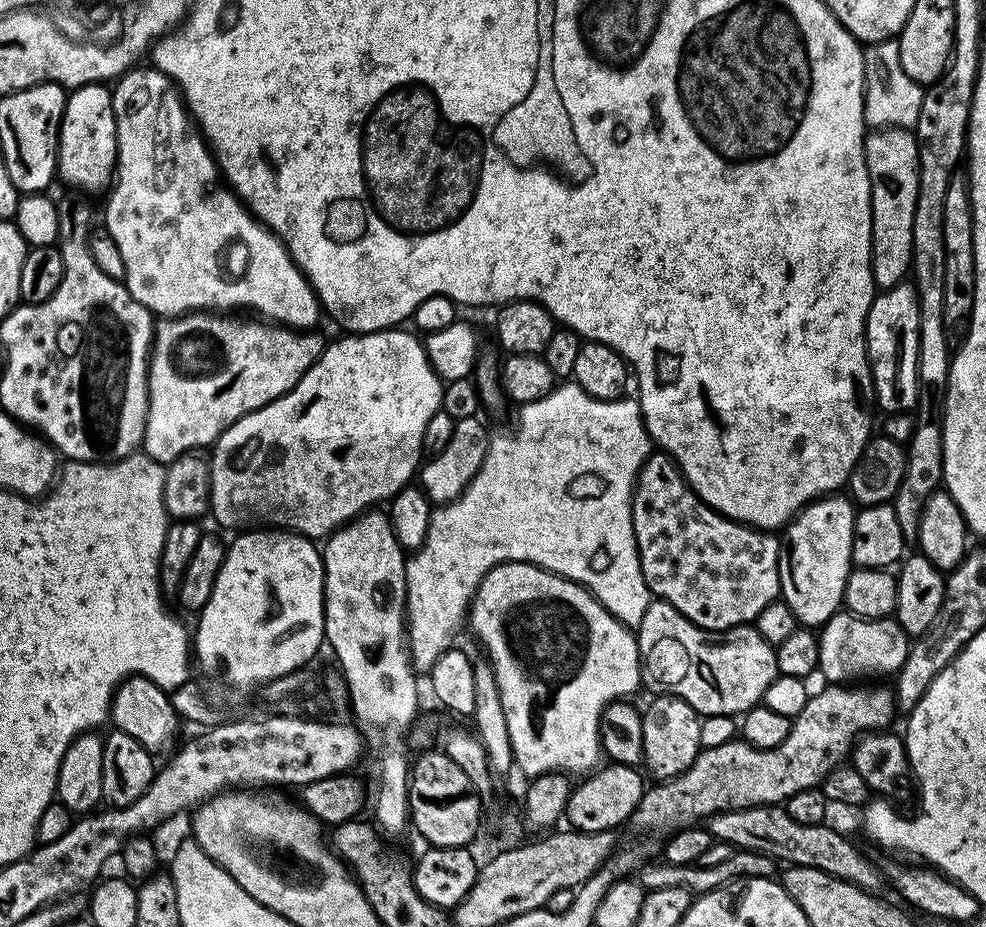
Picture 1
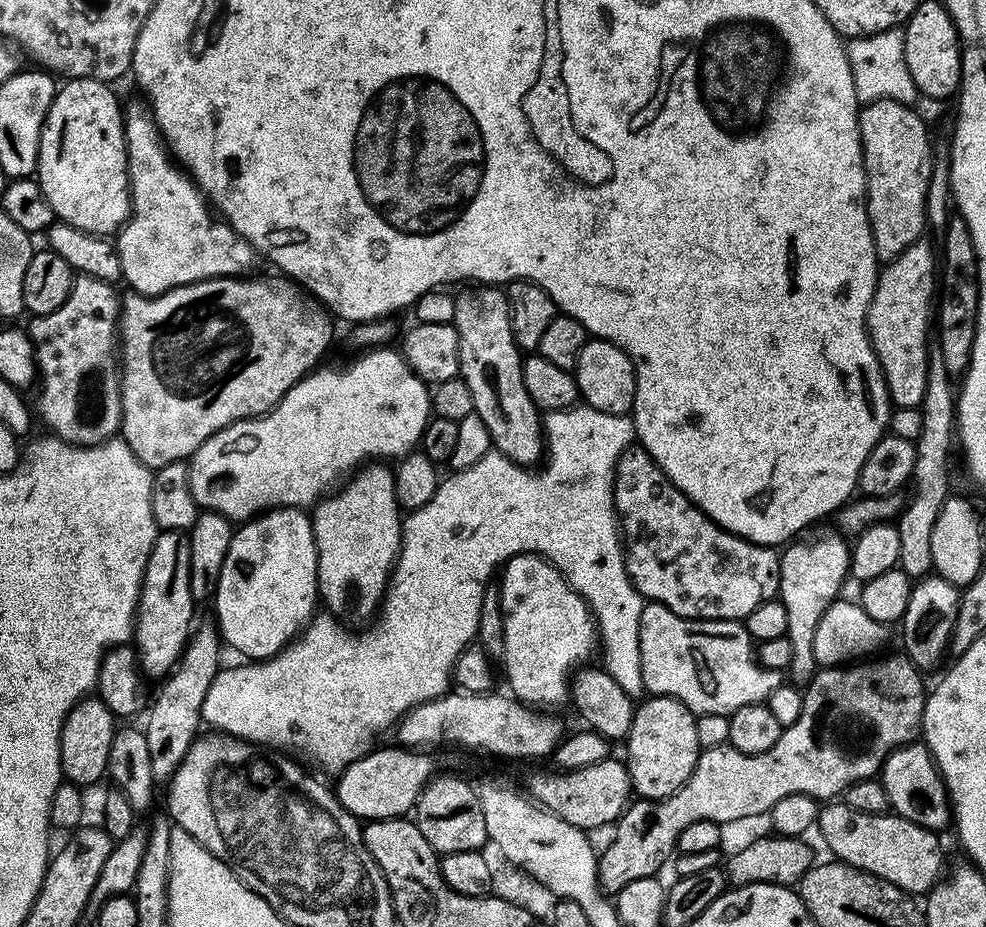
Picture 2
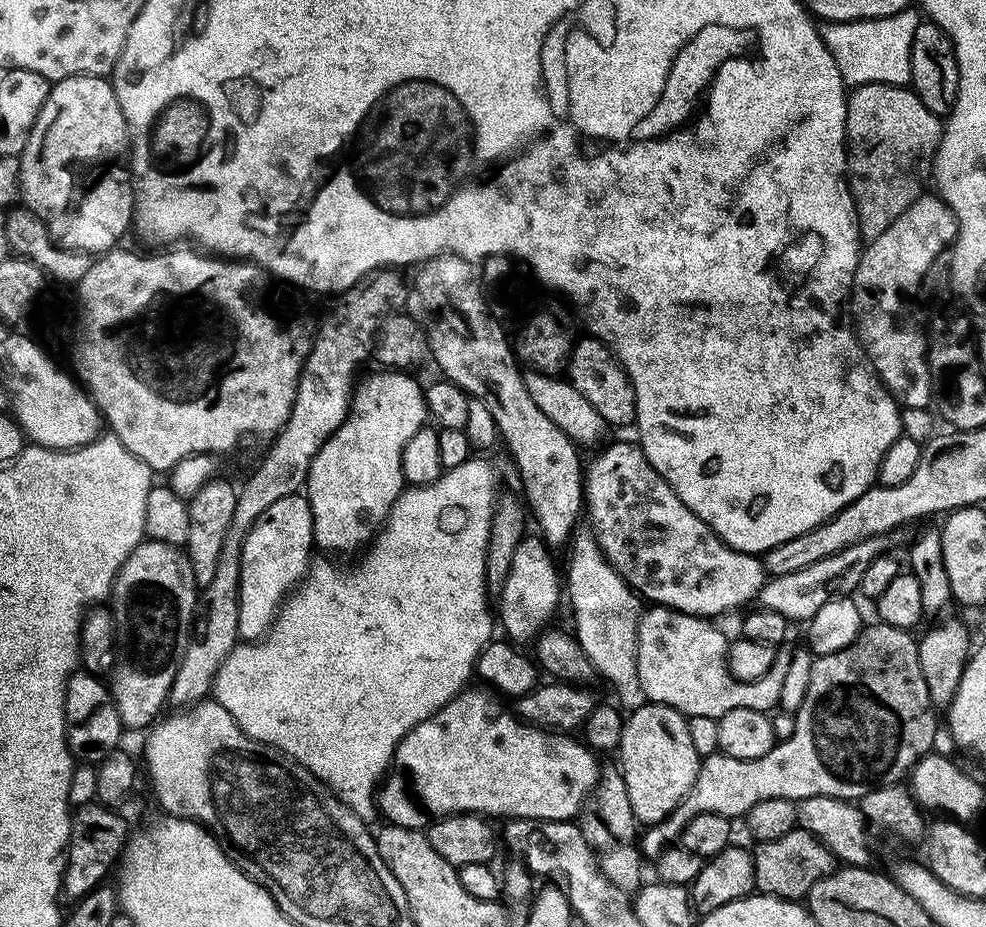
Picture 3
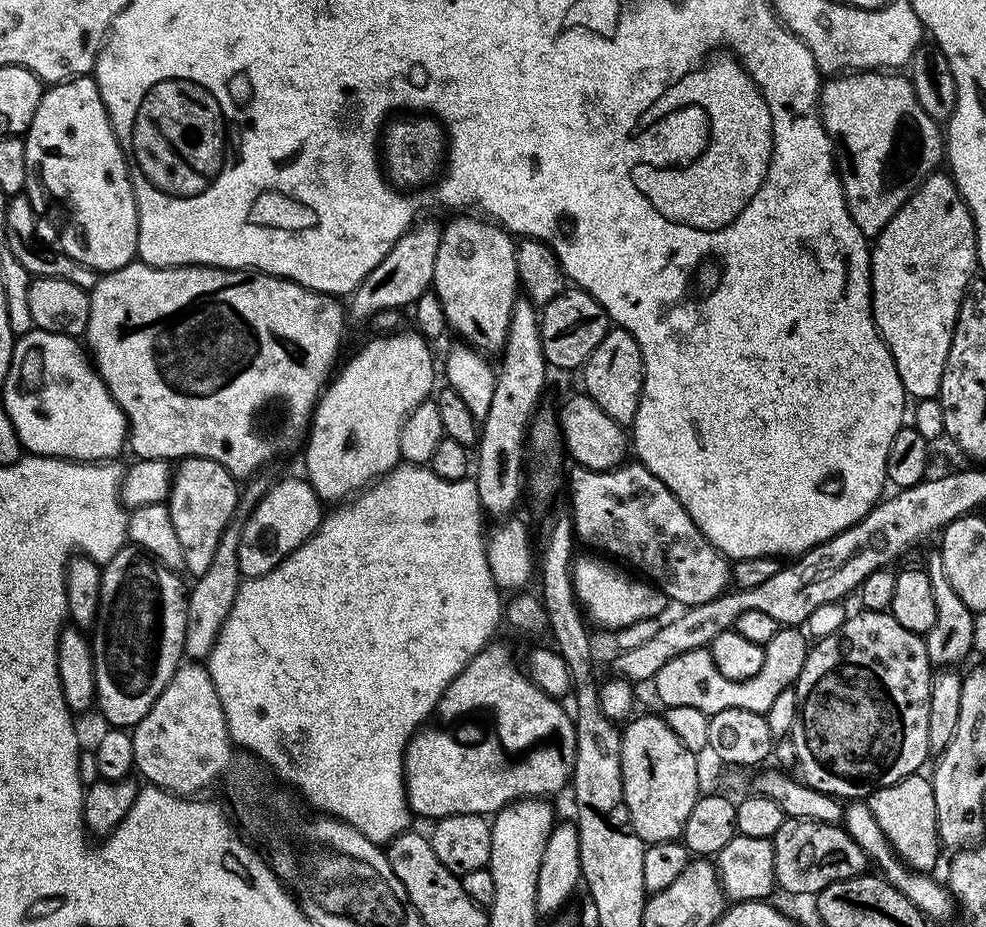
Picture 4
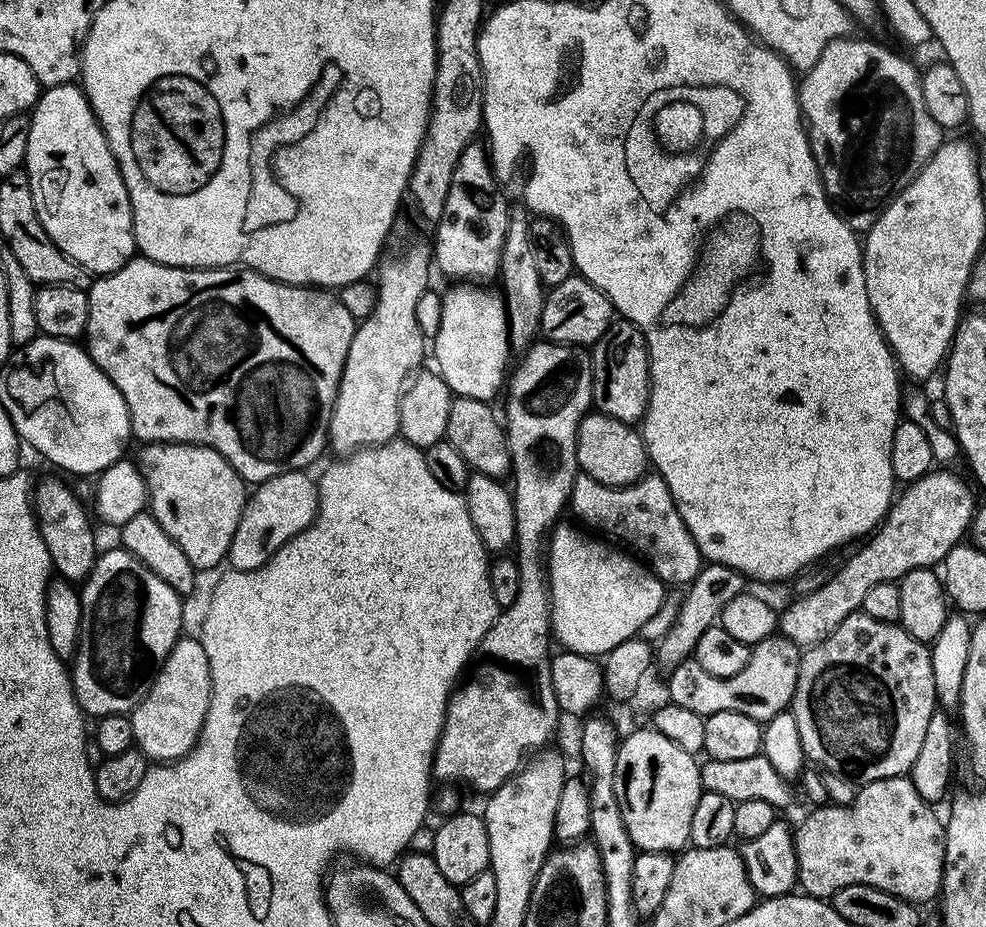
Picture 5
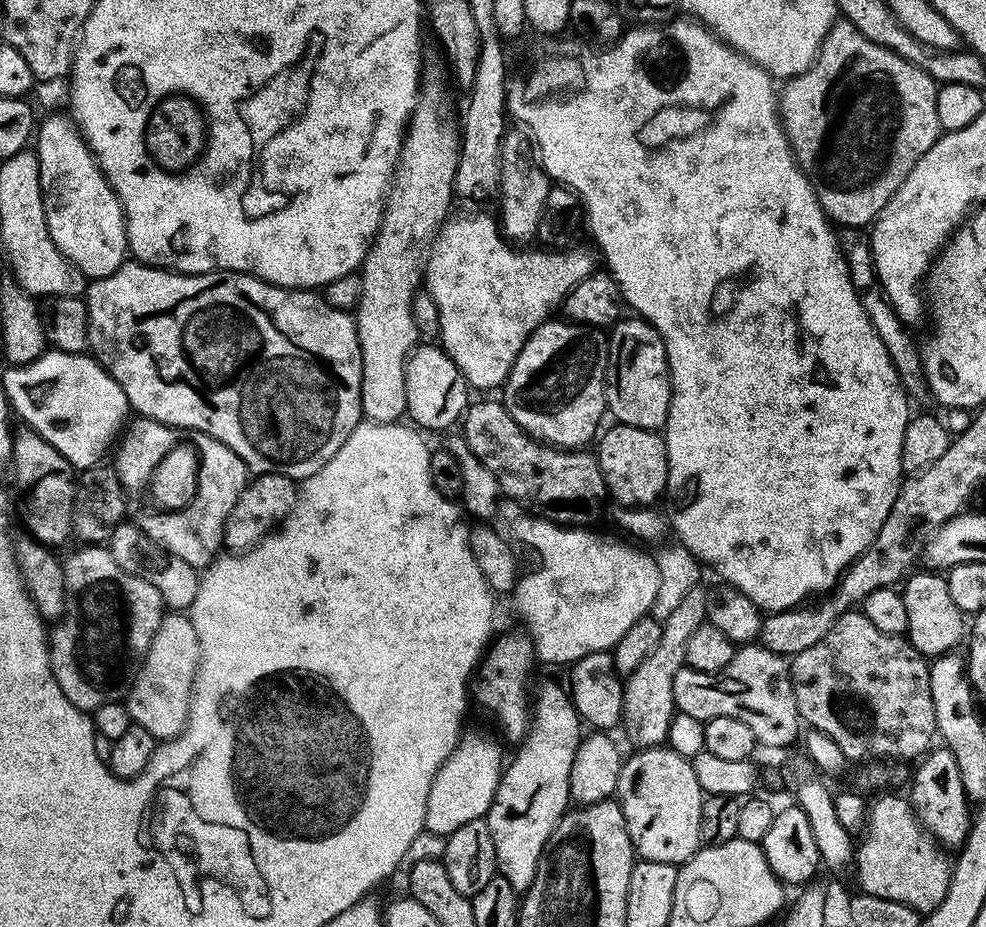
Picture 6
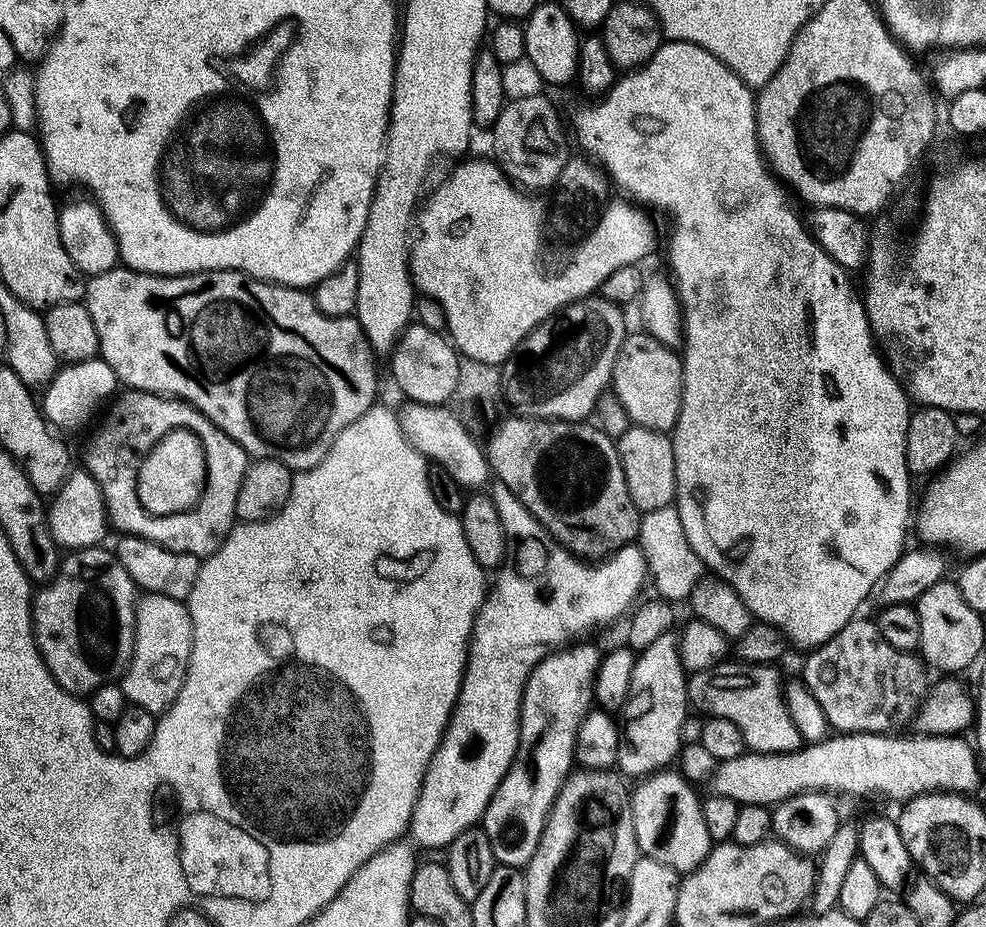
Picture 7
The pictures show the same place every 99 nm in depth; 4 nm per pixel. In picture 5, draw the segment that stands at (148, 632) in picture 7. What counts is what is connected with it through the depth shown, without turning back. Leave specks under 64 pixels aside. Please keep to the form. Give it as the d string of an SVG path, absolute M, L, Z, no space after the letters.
M196 638L177 640L170 654L160 665L156 681L146 698L130 713L135 747L152 762L180 760L196 745L196 740L204 729L211 701L210 662L206 658L203 644Z

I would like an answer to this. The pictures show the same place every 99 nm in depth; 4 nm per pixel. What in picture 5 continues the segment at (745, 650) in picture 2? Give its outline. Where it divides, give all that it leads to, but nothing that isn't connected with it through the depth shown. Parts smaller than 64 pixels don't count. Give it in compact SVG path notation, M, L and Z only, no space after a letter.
M773 634L752 648L746 666L730 678L714 678L710 674L706 674L706 670L702 670L702 666L698 666L696 659L689 658L671 669L669 676L672 677L668 680L667 699L678 706L686 706L686 710L694 710L702 717L718 714L718 710L738 710L738 714L746 714L755 720L767 722L775 718L779 712L789 711L792 695L798 682L801 655L802 649L798 645L782 635Z

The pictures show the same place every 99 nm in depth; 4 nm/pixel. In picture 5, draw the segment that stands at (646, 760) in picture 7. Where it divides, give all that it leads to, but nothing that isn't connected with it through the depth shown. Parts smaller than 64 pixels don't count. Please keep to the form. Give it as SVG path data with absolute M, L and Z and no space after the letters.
M708 562L701 567L699 575L687 585L685 592L688 593L683 593L677 620L670 626L669 632L658 641L658 660L659 663L661 660L665 664L665 669L675 668L695 653L698 638L702 638L702 634L706 634L706 630L719 621L720 612L726 610L726 602L732 601L739 592L745 591L744 583L744 573L730 566Z

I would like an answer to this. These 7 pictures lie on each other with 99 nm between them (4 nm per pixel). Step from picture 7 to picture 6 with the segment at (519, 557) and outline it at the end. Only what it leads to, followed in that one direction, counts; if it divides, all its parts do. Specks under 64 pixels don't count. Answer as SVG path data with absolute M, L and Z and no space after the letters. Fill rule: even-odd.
M544 518L548 520L528 520L524 524L524 529L520 532L518 539L518 555L520 562L520 581L516 583L514 599L516 599L516 612L524 619L523 627L532 638L532 645L536 647L536 655L541 661L548 664L565 664L571 666L576 661L586 658L586 654L595 652L606 652L616 647L616 644L622 638L634 622L638 622L643 616L649 615L652 610L652 603L658 595L659 566L655 559L644 552L639 552L636 548L631 548L628 544L623 544L620 540L611 540L608 536L603 536L600 532L591 532L593 529L588 526L565 526L555 519ZM484 732L463 733L462 739L452 753L446 758L444 765L438 770L434 782L430 786L430 794L426 798L426 818L424 827L430 833L437 832L440 838L447 838L458 826L466 826L466 822L474 822L487 817L496 787L500 785L502 760L500 764L500 748Z

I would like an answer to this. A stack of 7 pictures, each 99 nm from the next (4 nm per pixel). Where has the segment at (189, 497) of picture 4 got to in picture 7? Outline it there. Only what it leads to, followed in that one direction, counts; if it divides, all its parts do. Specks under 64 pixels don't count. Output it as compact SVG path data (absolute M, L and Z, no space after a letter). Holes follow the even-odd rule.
M124 390L107 408L104 421L97 426L96 433L89 438L88 445L84 448L82 468L95 478L102 490L111 527L115 531L117 528L117 533L146 538L175 552L185 552L201 558L213 556L228 537L232 525L237 523L238 490L250 463L248 452L184 400L156 396L153 392ZM179 428L192 431L201 439L205 450L205 466L208 468L205 486L199 502L192 509L169 516L155 516L142 506L141 499L138 498L136 483L139 464L167 432Z

